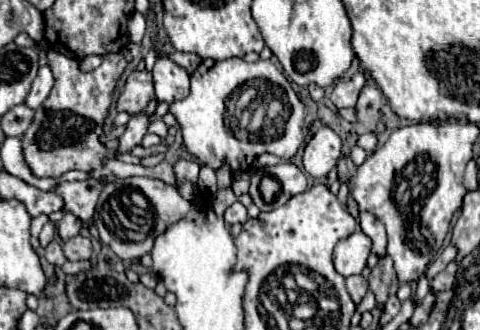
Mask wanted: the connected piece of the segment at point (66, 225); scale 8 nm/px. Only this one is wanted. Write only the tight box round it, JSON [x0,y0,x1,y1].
[58,213,82,241]

